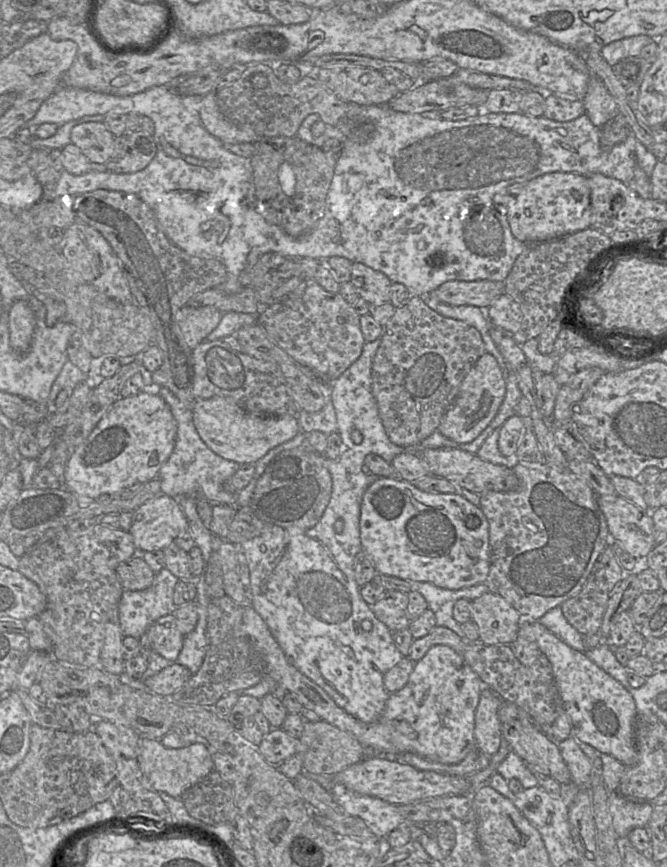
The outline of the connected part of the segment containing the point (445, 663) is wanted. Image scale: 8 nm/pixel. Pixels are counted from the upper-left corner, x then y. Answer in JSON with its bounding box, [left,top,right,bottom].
[242,608,484,764]

